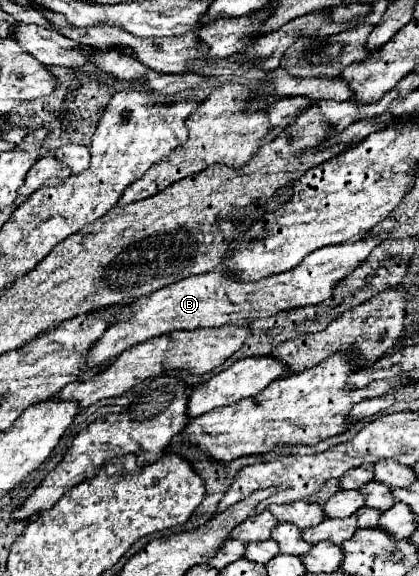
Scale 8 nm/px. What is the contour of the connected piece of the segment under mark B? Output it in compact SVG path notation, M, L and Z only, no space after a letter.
M360 237L344 245L330 245L322 247L302 263L286 273L270 275L258 283L238 283L232 279L232 273L226 273L224 269L216 269L212 273L194 275L188 279L182 279L170 287L162 287L156 293L148 297L140 297L126 305L110 305L102 309L102 313L112 315L112 323L104 331L104 335L90 347L88 361L96 361L98 365L102 361L110 361L118 357L120 353L152 339L160 337L164 333L182 331L182 329L200 329L200 327L222 327L222 325L242 325L244 321L256 319L256 317L272 317L278 311L286 311L292 307L302 307L310 303L320 303L330 297L332 289L340 279L344 279L350 271L354 271L368 255L370 251L384 239L380 237Z

